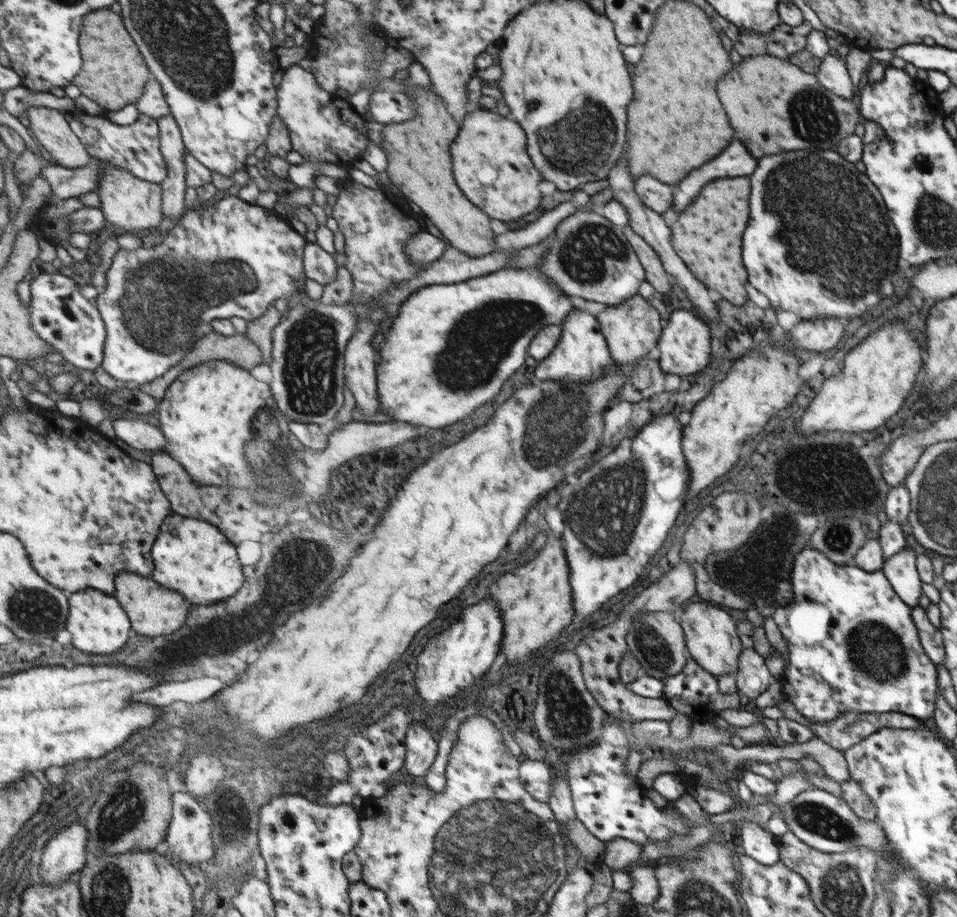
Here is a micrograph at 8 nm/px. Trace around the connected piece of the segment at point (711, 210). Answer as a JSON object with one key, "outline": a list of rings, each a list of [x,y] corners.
{"outline":[[[727,178],[707,182],[705,188],[693,198],[685,214],[679,214],[673,228],[673,248],[681,252],[681,260],[693,268],[697,280],[705,280],[709,288],[717,290],[721,298],[735,306],[745,302],[747,274],[741,264],[741,234],[747,222],[749,178]]]}

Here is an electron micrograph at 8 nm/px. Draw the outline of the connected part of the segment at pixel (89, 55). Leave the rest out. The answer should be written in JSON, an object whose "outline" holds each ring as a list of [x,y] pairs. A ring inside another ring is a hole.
{"outline":[[[101,10],[85,16],[85,28],[81,27],[81,50],[85,56],[85,68],[74,84],[83,94],[91,96],[109,111],[121,110],[143,96],[151,72],[119,14],[113,10]]]}

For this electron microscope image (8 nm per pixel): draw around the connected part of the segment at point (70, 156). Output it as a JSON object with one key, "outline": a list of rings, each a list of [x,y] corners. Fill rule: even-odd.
{"outline":[[[32,107],[27,113],[35,141],[53,163],[77,168],[95,160],[72,130],[66,113],[42,107]]]}

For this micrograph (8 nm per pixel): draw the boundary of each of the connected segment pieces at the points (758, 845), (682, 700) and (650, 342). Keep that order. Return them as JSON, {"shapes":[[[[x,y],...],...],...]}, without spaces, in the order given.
{"shapes":[[[[744,820],[741,824],[741,842],[743,854],[759,864],[771,866],[780,859],[776,838],[756,823]]],[[[689,655],[687,666],[683,670],[679,671],[670,677],[663,677],[663,696],[671,708],[674,708],[678,713],[685,716],[691,716],[691,714],[707,714],[707,712],[714,712],[718,714],[726,708],[732,708],[733,710],[739,709],[739,694],[733,692],[733,694],[721,694],[717,690],[716,678],[706,670],[703,670]]],[[[640,295],[632,296],[621,304],[603,308],[597,314],[597,322],[601,324],[599,330],[605,336],[612,360],[617,364],[625,364],[635,362],[639,358],[645,358],[645,354],[655,346],[657,338],[660,338],[659,315],[660,313],[656,311],[656,308]]]]}

